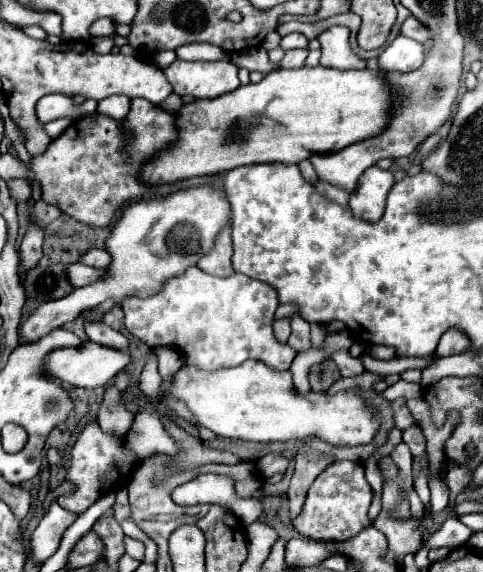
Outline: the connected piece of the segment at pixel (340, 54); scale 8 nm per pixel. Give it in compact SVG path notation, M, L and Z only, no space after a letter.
M334 25L318 35L320 49L322 49L322 57L320 57L322 67L332 67L332 69L340 69L340 71L366 69L366 61L356 57L350 51L348 35L350 35L350 31L346 31L346 27L342 27L342 25Z

